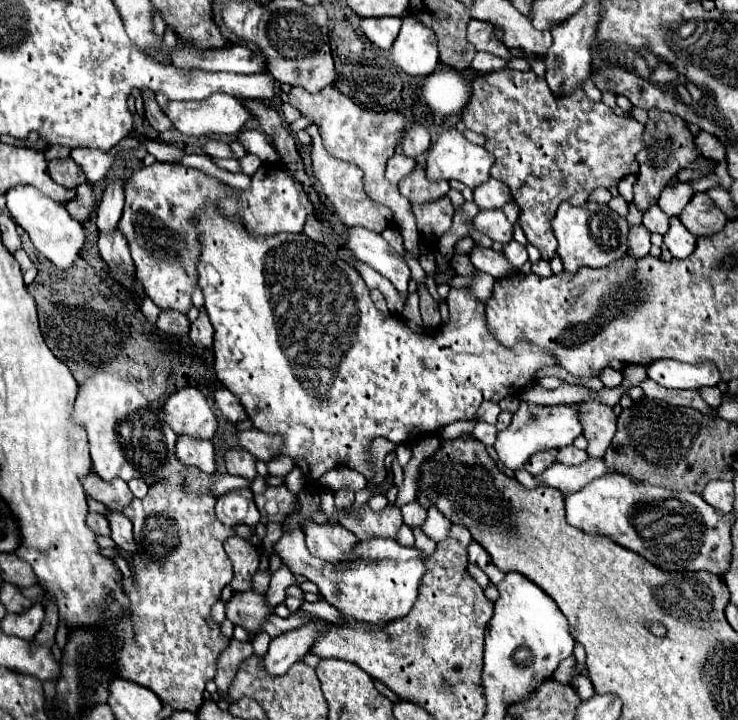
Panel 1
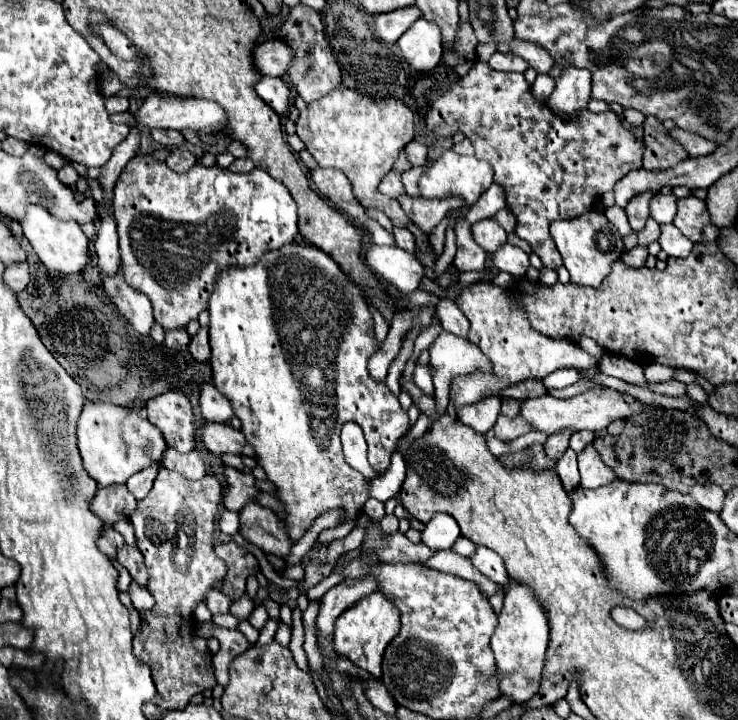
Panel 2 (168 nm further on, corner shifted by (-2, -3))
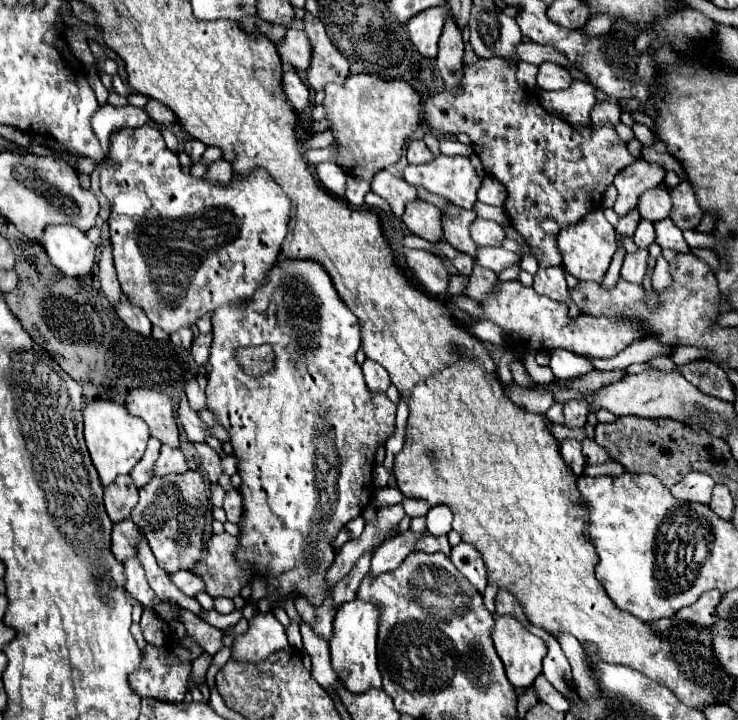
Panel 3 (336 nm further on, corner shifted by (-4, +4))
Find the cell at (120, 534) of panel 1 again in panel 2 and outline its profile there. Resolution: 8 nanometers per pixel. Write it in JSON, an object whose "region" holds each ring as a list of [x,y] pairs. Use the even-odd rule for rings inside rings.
{"region":[[[123,546],[123,548],[119,550],[119,554],[117,554],[117,562],[119,562],[123,568],[127,568],[127,572],[131,574],[131,578],[133,578],[141,588],[147,588],[147,578],[149,578],[149,574],[147,574],[147,568],[145,568],[145,564],[143,564],[143,556],[141,556],[141,552],[139,552],[137,548],[133,548],[133,546]]]}

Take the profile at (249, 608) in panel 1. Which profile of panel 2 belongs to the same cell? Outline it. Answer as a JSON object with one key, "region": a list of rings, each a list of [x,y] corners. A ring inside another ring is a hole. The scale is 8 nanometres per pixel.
{"region":[[[209,590],[207,598],[203,598],[205,606],[211,610],[211,614],[227,614],[231,600],[227,596],[223,596],[219,590]]]}

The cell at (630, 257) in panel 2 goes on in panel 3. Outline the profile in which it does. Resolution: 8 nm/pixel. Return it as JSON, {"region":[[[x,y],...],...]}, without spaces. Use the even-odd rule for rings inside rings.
{"region":[[[637,249],[635,253],[629,253],[621,267],[621,277],[631,283],[641,283],[647,271],[647,257],[649,257],[647,249]]]}

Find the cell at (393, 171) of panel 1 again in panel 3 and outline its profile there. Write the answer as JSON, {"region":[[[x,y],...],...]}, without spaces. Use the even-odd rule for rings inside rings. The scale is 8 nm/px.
{"region":[[[379,171],[373,181],[371,181],[371,191],[381,195],[389,205],[395,217],[401,217],[405,211],[405,205],[409,201],[417,199],[415,187],[409,185],[407,181],[391,175],[389,171]]]}

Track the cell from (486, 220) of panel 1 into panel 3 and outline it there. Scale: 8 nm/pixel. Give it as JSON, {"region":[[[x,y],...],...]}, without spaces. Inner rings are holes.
{"region":[[[475,219],[471,223],[471,237],[477,245],[501,245],[505,239],[505,231],[497,221]]]}

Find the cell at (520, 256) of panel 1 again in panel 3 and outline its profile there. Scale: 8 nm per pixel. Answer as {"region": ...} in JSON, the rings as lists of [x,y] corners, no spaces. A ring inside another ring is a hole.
{"region":[[[479,247],[475,263],[499,273],[499,271],[511,267],[511,265],[519,265],[521,263],[521,255],[505,251],[503,247]]]}

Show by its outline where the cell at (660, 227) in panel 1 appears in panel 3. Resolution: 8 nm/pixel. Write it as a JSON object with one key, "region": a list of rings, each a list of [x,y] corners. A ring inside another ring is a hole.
{"region":[[[643,219],[643,221],[639,223],[639,227],[637,227],[633,239],[635,239],[635,245],[637,245],[639,249],[647,249],[647,247],[655,241],[655,229],[653,229],[653,223],[647,221],[647,219]]]}

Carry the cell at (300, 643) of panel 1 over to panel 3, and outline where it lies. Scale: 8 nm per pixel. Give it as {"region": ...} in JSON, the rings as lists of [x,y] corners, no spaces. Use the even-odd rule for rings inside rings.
{"region":[[[405,531],[405,533],[399,533],[397,537],[393,539],[387,539],[383,541],[375,553],[373,553],[373,559],[371,559],[371,571],[369,575],[371,577],[377,577],[381,573],[387,573],[387,571],[393,571],[397,569],[405,557],[413,551],[413,543],[417,543],[417,539],[421,535],[427,535],[425,533],[413,533],[413,531]]]}

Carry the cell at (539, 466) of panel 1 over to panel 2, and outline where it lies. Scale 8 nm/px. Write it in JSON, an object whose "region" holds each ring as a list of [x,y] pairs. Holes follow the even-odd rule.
{"region":[[[559,430],[559,434],[551,434],[545,442],[545,452],[547,452],[547,458],[549,460],[559,460],[565,450],[569,448],[569,438],[573,436],[575,430]]]}

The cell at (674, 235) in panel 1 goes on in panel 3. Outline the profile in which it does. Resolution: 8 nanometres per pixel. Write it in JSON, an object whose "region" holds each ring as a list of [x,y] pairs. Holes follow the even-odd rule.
{"region":[[[669,217],[655,223],[655,233],[657,233],[657,243],[663,249],[673,249],[677,253],[689,251],[689,245],[683,239],[683,231]]]}

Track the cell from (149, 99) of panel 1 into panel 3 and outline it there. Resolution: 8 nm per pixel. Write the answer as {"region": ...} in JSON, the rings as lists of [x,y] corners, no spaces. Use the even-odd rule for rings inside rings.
{"region":[[[187,139],[187,141],[185,141],[185,151],[191,155],[191,159],[193,159],[193,163],[195,163],[195,161],[199,161],[199,157],[203,155],[205,145],[203,145],[201,141],[197,141],[197,139]]]}

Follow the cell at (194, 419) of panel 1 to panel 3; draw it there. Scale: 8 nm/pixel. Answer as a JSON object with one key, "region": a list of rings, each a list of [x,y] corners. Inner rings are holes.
{"region":[[[133,389],[127,395],[127,409],[131,415],[145,419],[151,429],[151,437],[171,447],[181,445],[171,397],[153,389]]]}

